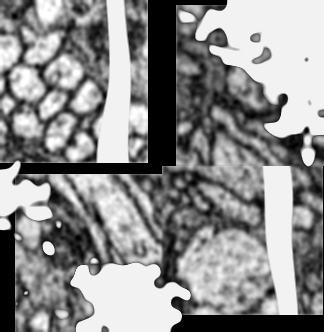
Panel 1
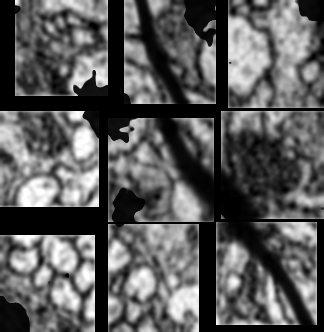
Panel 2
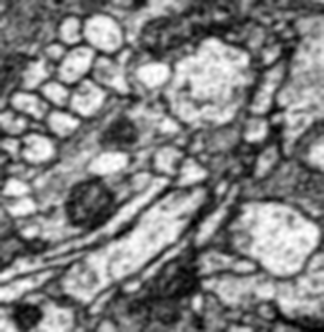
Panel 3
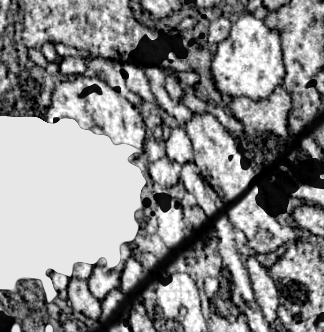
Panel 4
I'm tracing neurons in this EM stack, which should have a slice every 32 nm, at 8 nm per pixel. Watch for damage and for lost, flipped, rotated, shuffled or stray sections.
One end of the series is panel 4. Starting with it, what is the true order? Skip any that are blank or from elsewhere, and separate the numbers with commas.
4, 2, 3, 1

